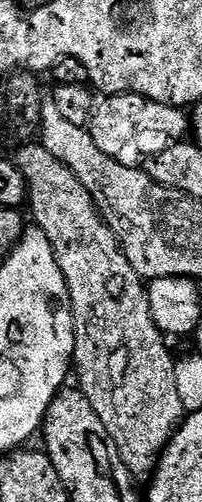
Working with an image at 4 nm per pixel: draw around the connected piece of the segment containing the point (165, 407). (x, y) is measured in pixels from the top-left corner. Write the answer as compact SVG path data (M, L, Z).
M26 143L21 146L18 157L16 156L16 164L24 175L26 180L26 200L28 202L28 210L34 216L33 224L44 231L44 235L48 235L48 243L52 243L52 251L56 251L56 261L60 263L60 271L64 271L64 279L68 283L68 295L70 296L70 310L72 311L72 319L74 320L74 360L73 368L78 369L78 381L82 394L88 399L88 403L92 403L92 407L96 411L96 415L100 415L100 423L104 423L104 427L108 427L108 435L112 435L112 439L116 443L116 447L122 456L122 462L125 463L127 471L135 478L145 478L147 474L153 470L158 464L159 457L162 456L162 450L170 444L171 437L174 436L174 430L182 424L184 420L184 410L181 405L179 388L176 387L176 357L170 354L167 338L156 327L156 319L152 317L152 307L150 306L150 294L148 292L147 282L132 267L132 263L128 263L128 259L124 255L122 245L118 241L118 236L114 234L114 230L108 227L108 223L103 219L102 213L98 209L98 204L92 199L92 195L88 191L88 187L84 187L84 183L80 183L80 179L76 179L76 175L64 163L60 163L60 159L56 159L56 155L52 155L52 151L48 151L41 143Z

